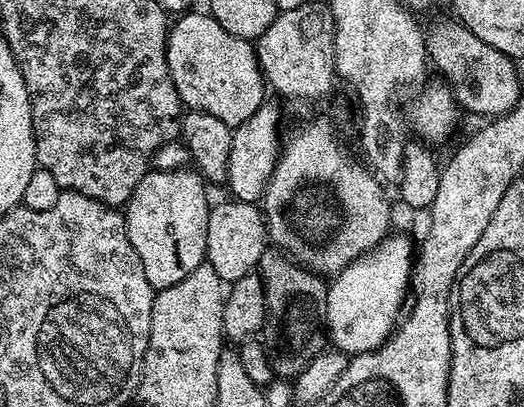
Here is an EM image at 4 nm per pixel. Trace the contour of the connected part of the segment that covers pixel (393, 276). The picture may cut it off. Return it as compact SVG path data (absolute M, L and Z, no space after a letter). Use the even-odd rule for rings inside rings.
M386 234L365 254L351 260L328 284L325 292L327 339L332 346L334 343L339 350L346 351L346 356L376 351L393 334L402 318L413 278L415 243L405 235L393 234Z

